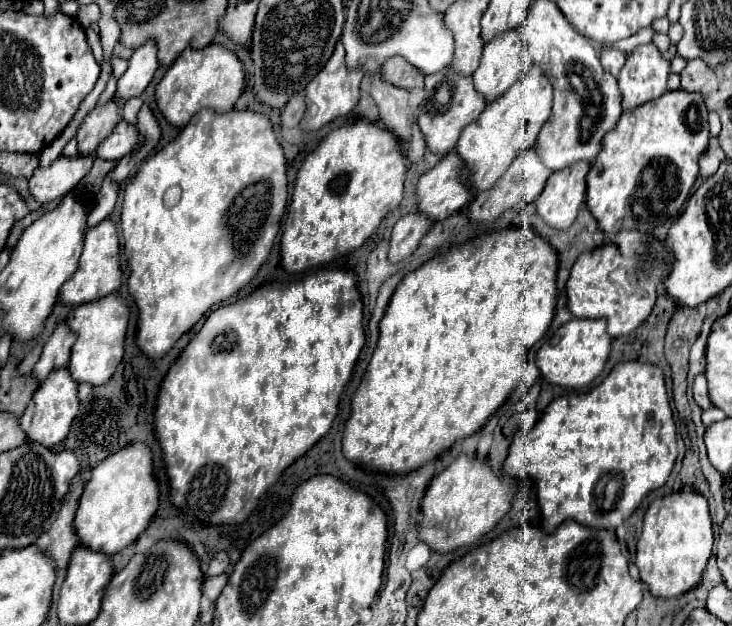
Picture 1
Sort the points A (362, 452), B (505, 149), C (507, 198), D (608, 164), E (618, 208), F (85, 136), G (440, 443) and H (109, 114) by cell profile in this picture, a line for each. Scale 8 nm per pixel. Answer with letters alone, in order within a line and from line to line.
A G
B
C
D E
F H

